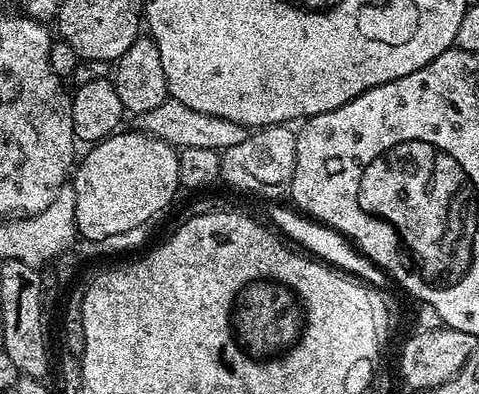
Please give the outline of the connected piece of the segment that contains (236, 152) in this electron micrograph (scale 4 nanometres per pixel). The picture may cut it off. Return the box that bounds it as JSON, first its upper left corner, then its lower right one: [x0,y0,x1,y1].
[221,124,297,198]

